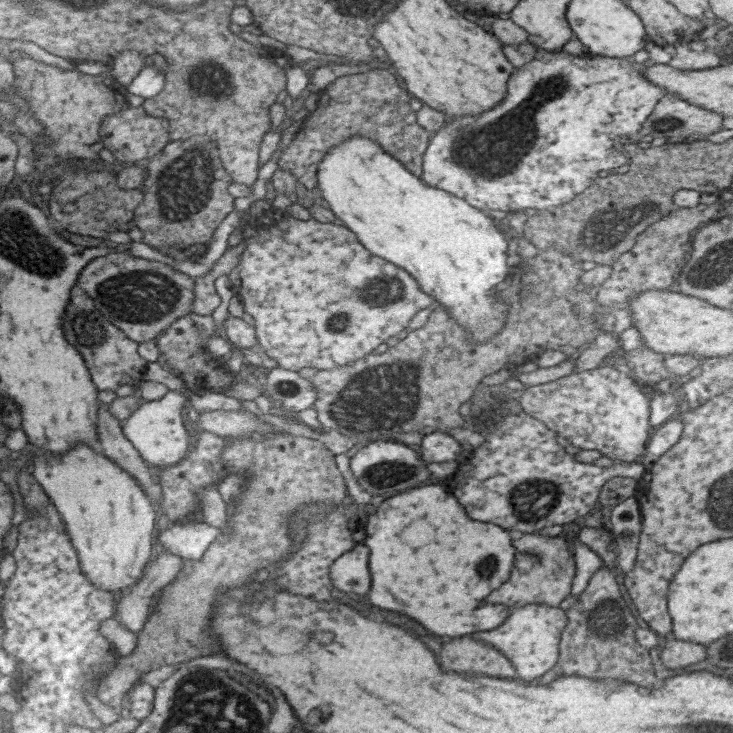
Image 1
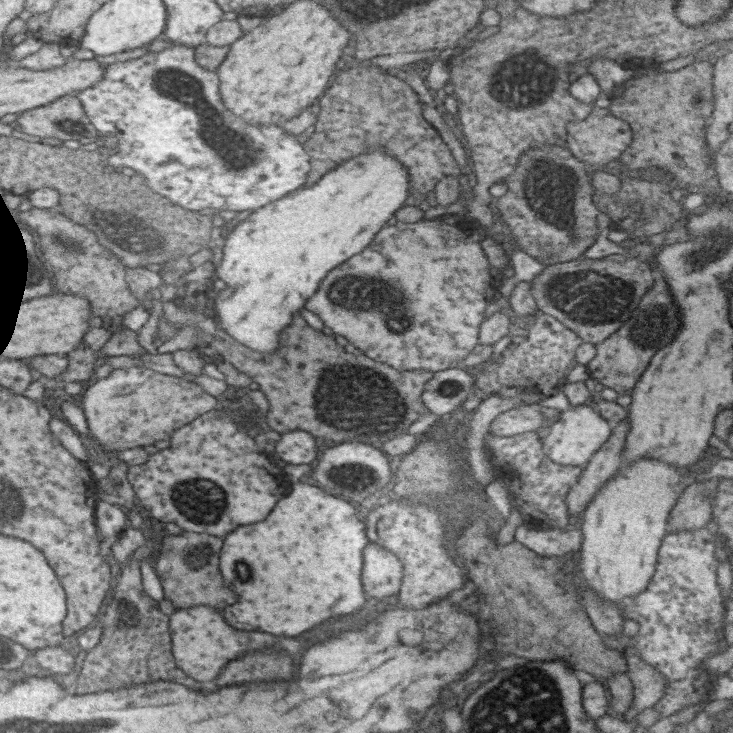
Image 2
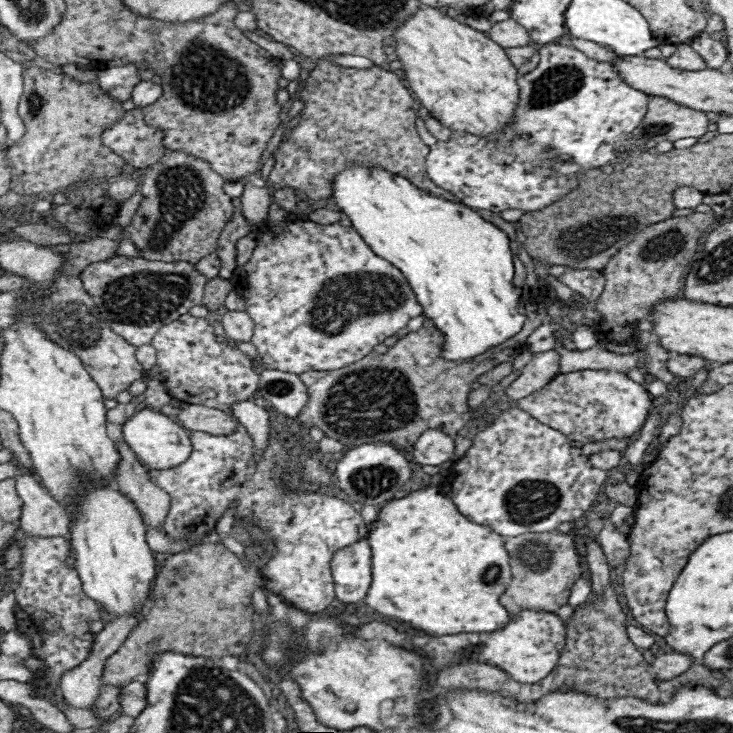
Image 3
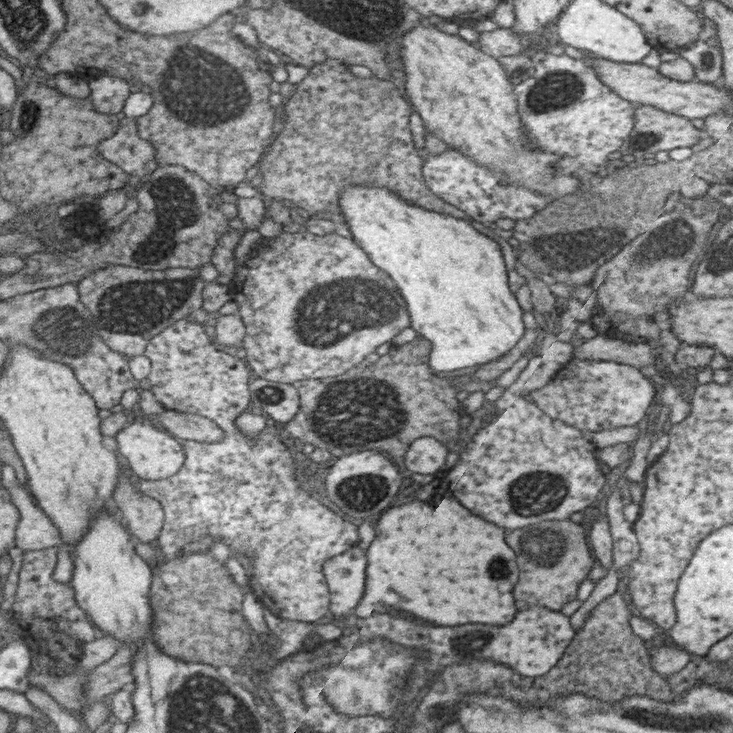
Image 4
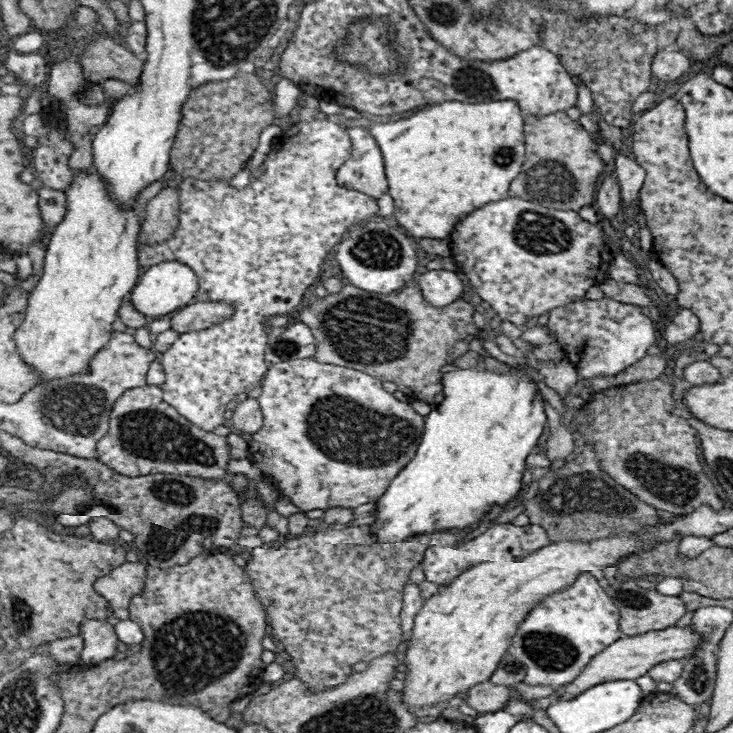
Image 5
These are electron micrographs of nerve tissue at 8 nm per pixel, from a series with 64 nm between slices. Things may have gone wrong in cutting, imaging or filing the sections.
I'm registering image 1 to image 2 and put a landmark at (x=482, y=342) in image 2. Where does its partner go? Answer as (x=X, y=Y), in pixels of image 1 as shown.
(x=250, y=342)

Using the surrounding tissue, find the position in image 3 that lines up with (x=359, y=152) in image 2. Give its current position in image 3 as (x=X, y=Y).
(x=373, y=152)

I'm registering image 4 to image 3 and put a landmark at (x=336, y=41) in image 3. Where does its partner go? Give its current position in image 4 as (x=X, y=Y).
(x=330, y=50)

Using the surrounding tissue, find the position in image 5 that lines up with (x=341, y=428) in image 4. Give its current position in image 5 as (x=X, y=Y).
(x=358, y=315)

